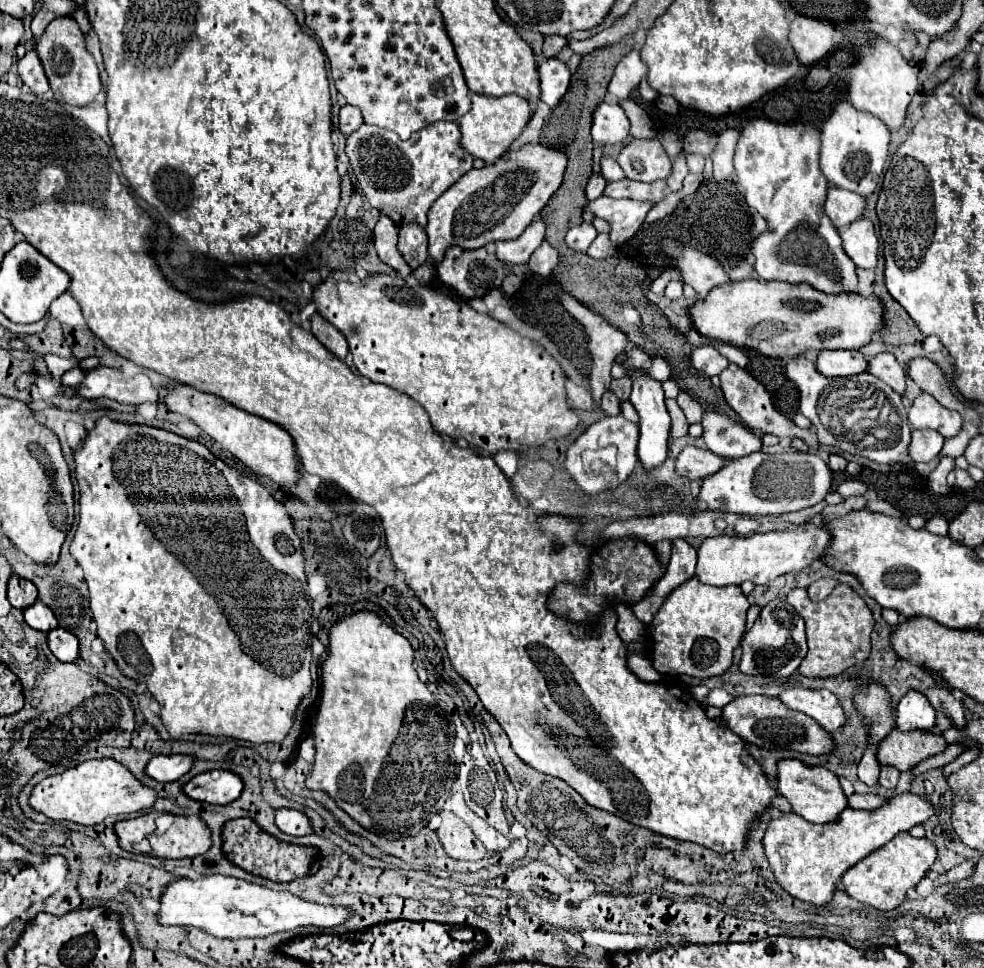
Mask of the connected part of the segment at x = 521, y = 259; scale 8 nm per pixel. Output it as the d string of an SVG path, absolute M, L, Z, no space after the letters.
M539 218L527 226L527 230L515 240L499 240L495 242L495 252L499 260L507 264L527 264L529 256L541 246L545 240L545 222Z

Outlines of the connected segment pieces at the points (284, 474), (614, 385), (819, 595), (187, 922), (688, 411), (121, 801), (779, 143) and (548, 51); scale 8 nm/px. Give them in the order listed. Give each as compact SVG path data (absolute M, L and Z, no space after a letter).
M179 384L175 388L169 388L167 394L161 400L165 402L167 410L191 418L221 448L229 450L237 460L241 460L255 474L267 476L283 488L295 486L295 482L299 478L297 456L295 456L291 436L281 426L277 426L271 420L265 420L261 416L243 412L241 408L223 400L221 396L215 396L215 394L209 394L209 392L199 392L193 386L187 386L187 384Z
M628 376L625 378L612 379L610 384L610 390L621 400L629 400L631 391L632 391L632 382Z
M821 578L821 580L813 582L813 584L807 588L807 594L809 594L809 598L811 598L813 602L819 602L819 600L825 600L825 598L831 594L833 588L835 588L835 580L831 580L831 578Z
M209 874L201 876L197 880L191 878L177 878L171 884L165 886L165 890L159 896L159 912L157 922L161 924L173 924L173 926L193 926L199 928L215 938L255 938L255 936L269 936L283 930L295 930L299 926L319 926L319 928L333 928L347 918L351 918L351 910L343 906L321 906L315 902L307 902L303 898L293 896L291 892L275 892L259 884L243 882L239 878L229 878L221 874Z
M681 392L679 394L679 398L677 398L677 402L679 402L679 406L681 406L681 410L685 412L685 416L687 416L687 420L689 420L689 424L693 424L693 422L701 422L701 418L703 418L703 406L695 400L695 398L691 398L687 392Z
M109 758L85 760L71 770L49 776L41 780L29 796L29 806L35 812L41 812L51 820L69 820L81 826L99 824L107 816L133 814L153 806L153 802L155 802L155 792L143 786L137 778L133 778L129 770L123 770L119 762Z
M749 120L741 132L735 150L735 172L745 188L745 200L767 222L765 232L753 242L755 270L761 280L781 280L789 284L809 284L825 294L855 294L857 274L855 264L843 254L839 232L823 210L827 196L827 180L819 170L819 132L807 124L777 124L767 120Z
M549 35L545 37L543 44L543 53L541 57L536 57L537 62L541 63L543 60L555 57L567 42L562 42L562 37L557 35Z

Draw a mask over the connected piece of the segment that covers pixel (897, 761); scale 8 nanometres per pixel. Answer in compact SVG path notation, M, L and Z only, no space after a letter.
M893 730L891 738L885 738L885 750L879 748L879 764L893 766L899 772L911 770L921 760L935 756L947 748L947 742L939 734L931 732L901 732Z

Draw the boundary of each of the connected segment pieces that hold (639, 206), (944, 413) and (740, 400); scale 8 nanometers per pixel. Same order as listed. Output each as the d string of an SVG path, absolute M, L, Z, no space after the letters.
M599 196L597 200L589 202L585 210L595 212L595 216L605 218L611 224L611 240L615 246L625 244L633 238L633 234L643 224L647 212L655 204L645 200L613 200L609 196Z
M925 392L913 400L913 406L909 408L909 422L919 430L937 430L945 438L951 438L961 430L961 416L953 410L947 410Z
M729 364L729 368L723 370L723 374L719 378L721 378L721 390L725 394L727 404L743 418L747 428L751 428L755 432L761 432L761 434L774 434L779 438L780 445L784 448L790 447L792 438L800 438L810 448L818 448L819 441L817 435L809 430L797 428L789 418L785 418L773 406L773 400L771 400L771 394L767 392L767 388L759 380L755 380L747 370L741 370L739 366Z

